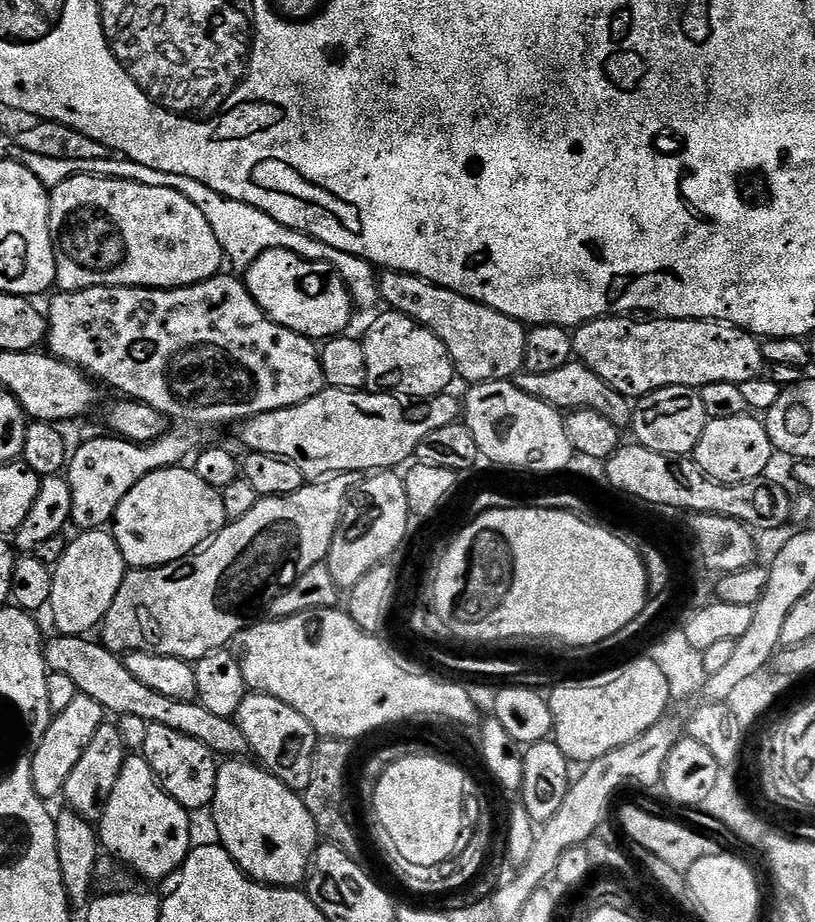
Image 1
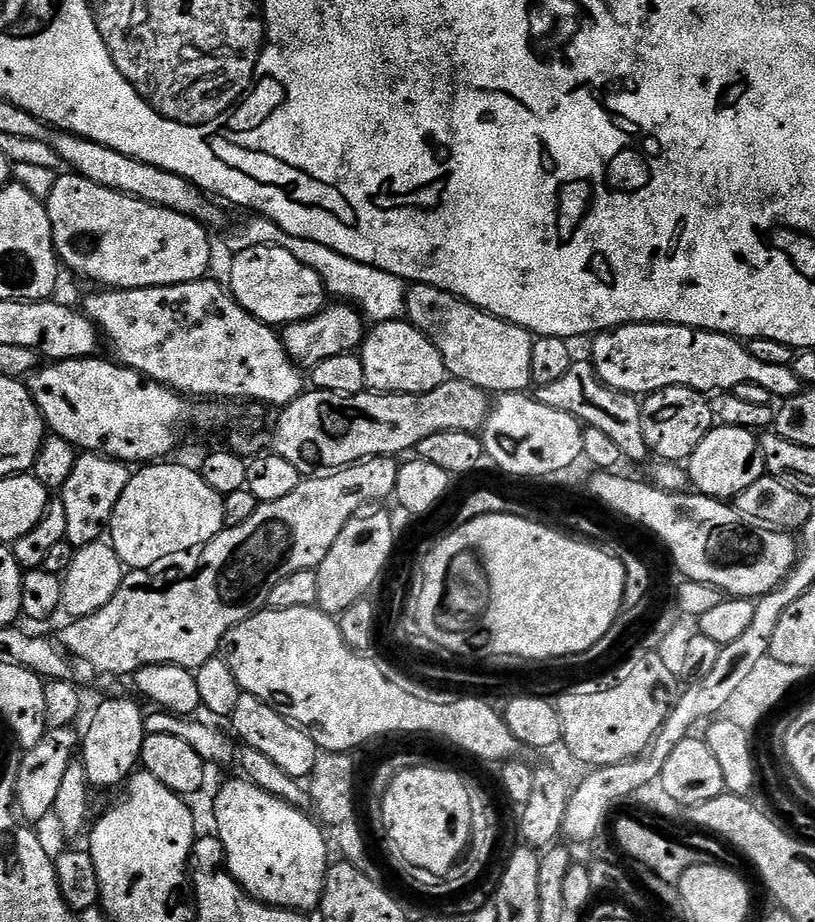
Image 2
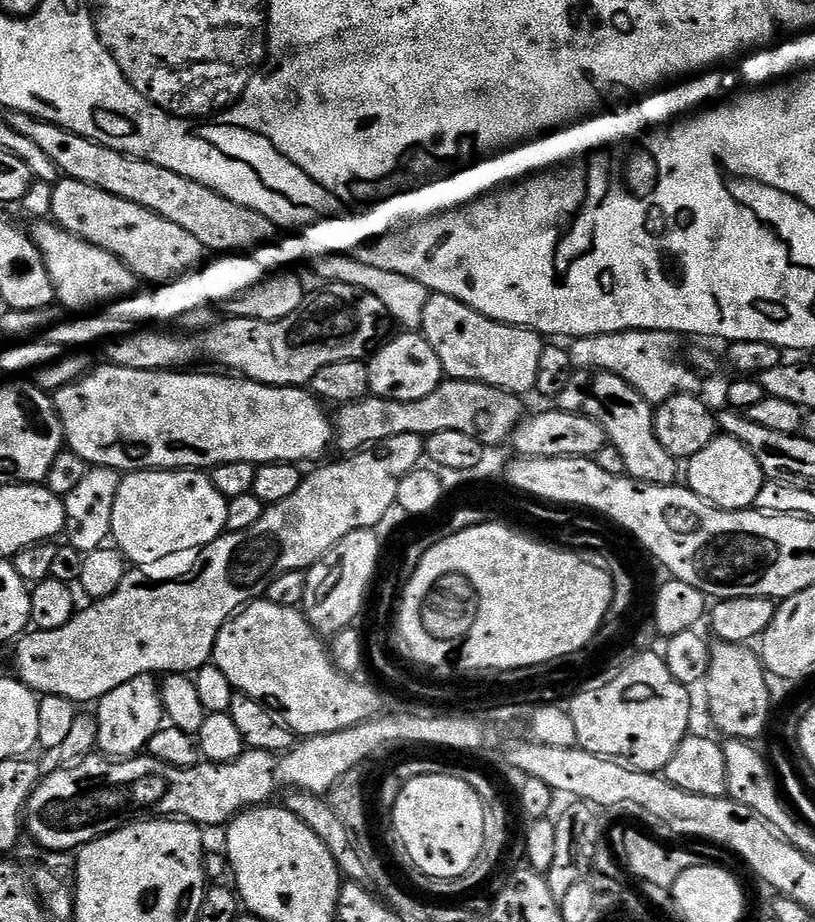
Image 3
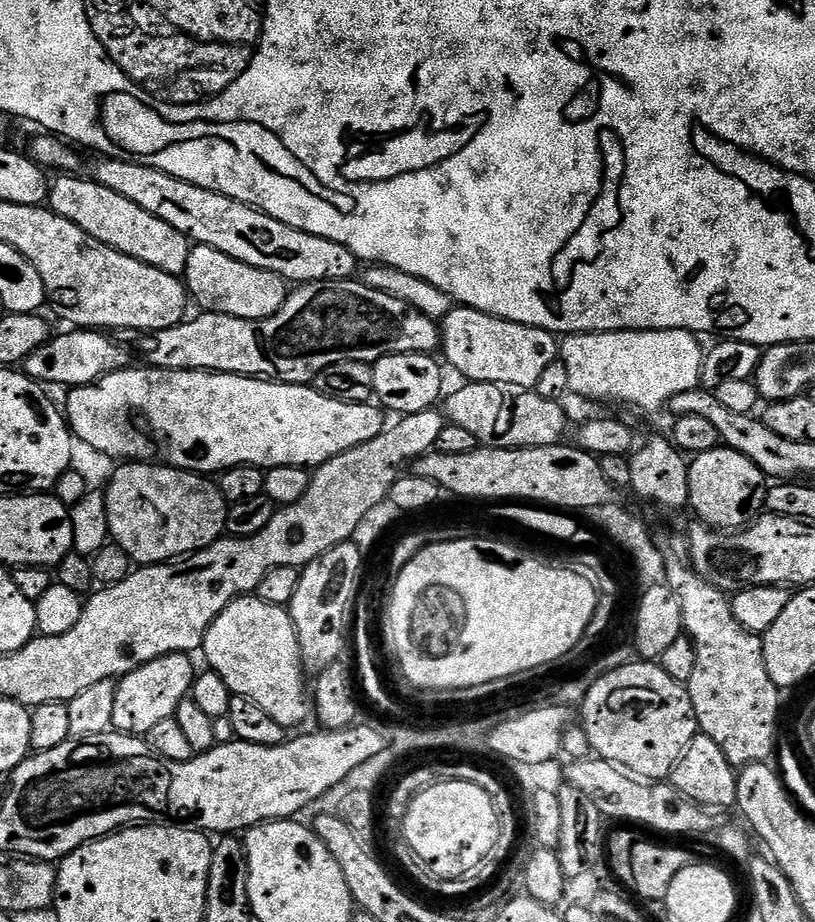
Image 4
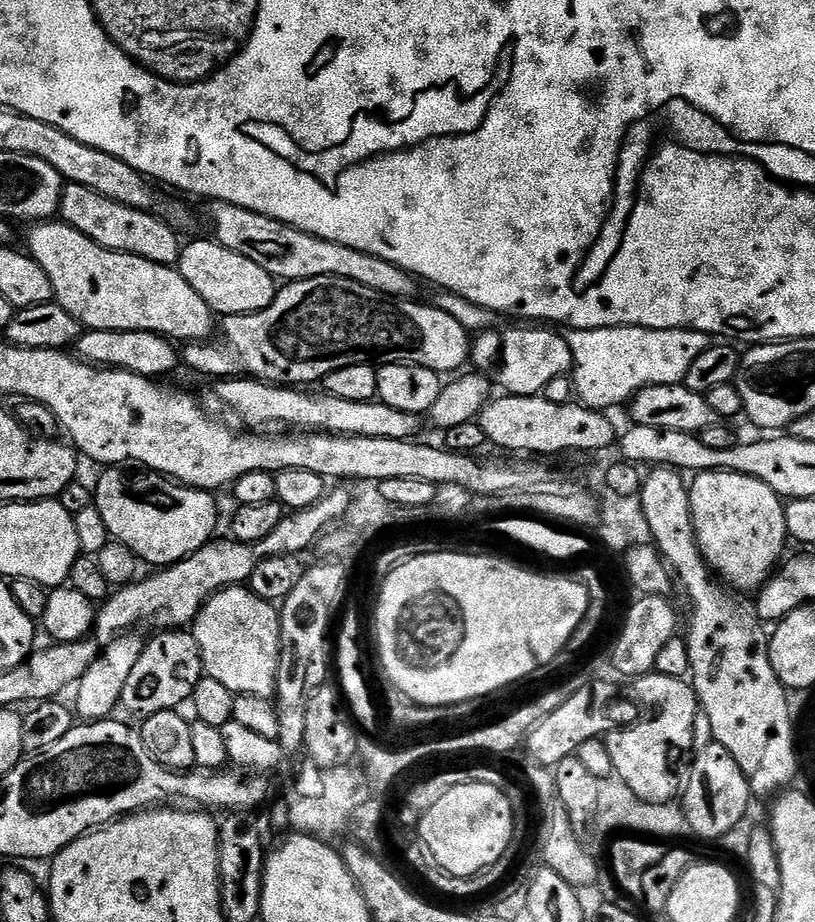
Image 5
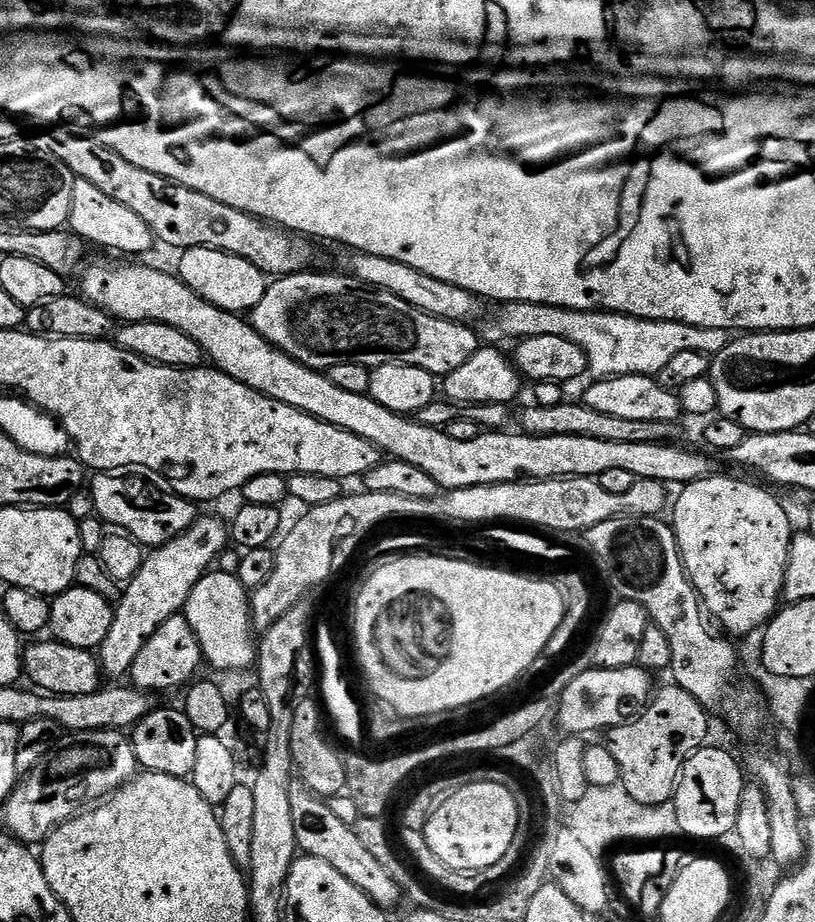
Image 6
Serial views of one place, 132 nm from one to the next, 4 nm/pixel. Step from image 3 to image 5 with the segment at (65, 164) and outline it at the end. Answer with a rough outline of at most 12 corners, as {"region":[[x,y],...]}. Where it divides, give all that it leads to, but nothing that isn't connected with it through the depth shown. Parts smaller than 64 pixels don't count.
{"region":[[242,206],[207,207],[216,243],[277,281],[413,295],[412,273]]}

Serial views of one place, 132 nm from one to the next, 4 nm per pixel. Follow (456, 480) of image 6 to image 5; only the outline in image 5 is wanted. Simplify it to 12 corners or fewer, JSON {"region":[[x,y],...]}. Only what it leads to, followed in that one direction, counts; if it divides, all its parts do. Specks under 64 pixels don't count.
{"region":[[53,218],[26,251],[94,332],[204,342],[214,313],[175,267]]}

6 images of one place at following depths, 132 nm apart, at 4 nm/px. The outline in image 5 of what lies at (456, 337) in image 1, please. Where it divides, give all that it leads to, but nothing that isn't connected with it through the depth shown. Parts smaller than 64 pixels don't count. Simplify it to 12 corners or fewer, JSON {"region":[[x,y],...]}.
{"region":[[493,326],[470,364],[501,393],[534,396],[571,373],[567,339],[548,326]]}

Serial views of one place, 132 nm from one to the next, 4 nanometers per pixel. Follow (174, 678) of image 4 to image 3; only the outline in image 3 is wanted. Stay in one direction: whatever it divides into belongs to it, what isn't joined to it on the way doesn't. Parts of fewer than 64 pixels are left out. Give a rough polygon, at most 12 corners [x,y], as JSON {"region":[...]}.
{"region":[[155,675],[102,697],[96,746],[141,755],[166,720]]}

